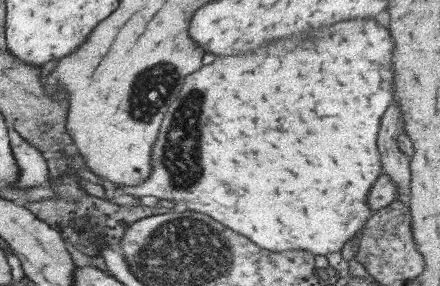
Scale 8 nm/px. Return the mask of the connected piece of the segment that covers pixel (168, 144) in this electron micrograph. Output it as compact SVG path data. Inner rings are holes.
M353 19L353 21L339 21L327 29L317 29L315 37L303 33L295 37L285 37L277 41L269 41L267 45L233 57L219 57L209 65L203 65L199 71L185 77L177 99L167 109L163 123L159 127L157 141L153 143L151 151L151 172L145 181L139 185L117 185L115 196L129 195L134 197L153 196L159 200L173 202L174 205L185 205L191 211L199 211L219 221L227 230L232 230L261 249L282 252L287 250L303 250L312 255L325 255L343 247L346 241L354 238L359 229L369 221L372 211L365 204L365 197L369 193L369 185L381 173L375 149L375 133L379 127L379 115L391 103L391 37L387 29L383 29L373 19ZM193 165L195 165L195 199L193 199Z

